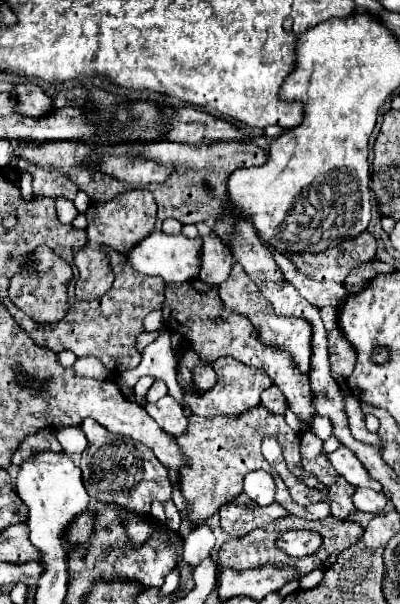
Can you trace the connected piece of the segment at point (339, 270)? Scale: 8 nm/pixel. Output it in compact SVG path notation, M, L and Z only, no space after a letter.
M364 231L334 249L326 249L322 253L290 253L288 259L310 279L344 283L354 267L376 257L376 249L378 243L374 235Z

